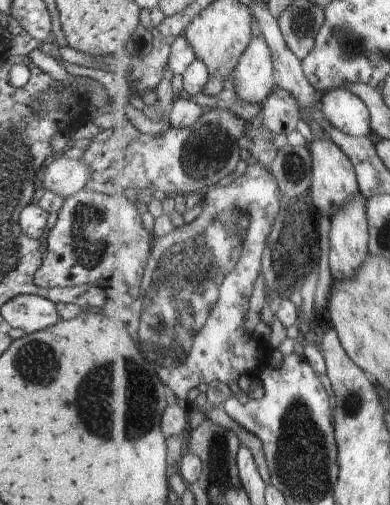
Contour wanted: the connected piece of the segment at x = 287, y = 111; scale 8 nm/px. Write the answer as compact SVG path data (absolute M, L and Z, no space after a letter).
M278 88L275 94L263 105L264 122L276 135L289 135L298 130L298 124L304 120L303 110L296 96L287 89Z

